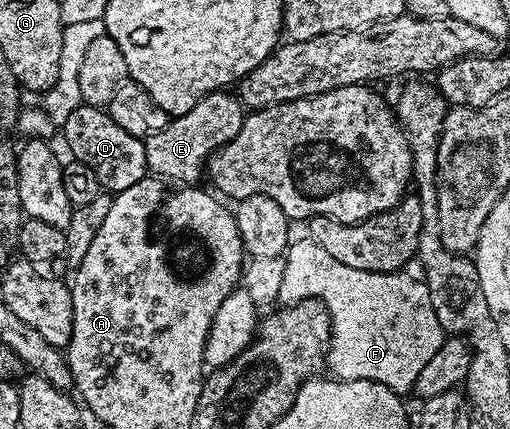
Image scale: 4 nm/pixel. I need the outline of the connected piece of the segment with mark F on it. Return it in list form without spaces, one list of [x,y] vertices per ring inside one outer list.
[[[303,236],[300,242],[292,241],[285,251],[285,276],[281,276],[279,302],[294,304],[305,301],[306,298],[315,298],[323,303],[331,319],[331,341],[327,348],[325,366],[328,371],[331,369],[335,373],[332,375],[338,381],[369,380],[388,386],[395,384],[395,372],[405,372],[407,360],[401,354],[401,330],[395,328],[397,322],[401,322],[399,318],[409,316],[409,306],[423,306],[423,300],[431,302],[431,298],[425,298],[425,291],[429,289],[428,283],[406,278],[405,274],[375,274],[373,271],[345,267],[340,261],[333,260],[325,249],[312,242],[309,237]]]

